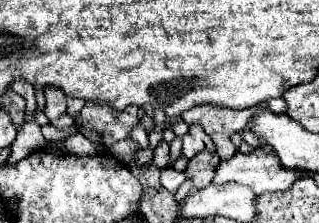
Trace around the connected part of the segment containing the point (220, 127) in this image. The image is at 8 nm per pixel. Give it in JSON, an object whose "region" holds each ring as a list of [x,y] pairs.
{"region":[[[197,106],[193,110],[187,110],[183,114],[183,120],[189,126],[193,126],[193,124],[201,126],[215,142],[219,158],[227,160],[229,156],[235,154],[235,146],[231,140],[233,134],[241,132],[255,112],[257,112],[257,108],[225,110],[225,108],[215,108],[215,106]]]}

